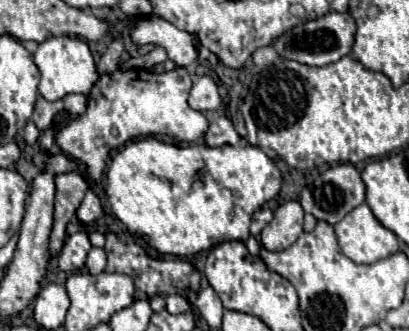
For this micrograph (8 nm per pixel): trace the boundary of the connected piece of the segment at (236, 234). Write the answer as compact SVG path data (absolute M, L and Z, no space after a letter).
M156 138L128 142L110 162L106 172L106 196L114 216L128 228L134 238L146 238L148 246L162 254L194 256L224 242L246 242L250 236L250 218L268 200L276 198L282 186L278 166L258 148L220 146L208 148L204 144L176 146Z

